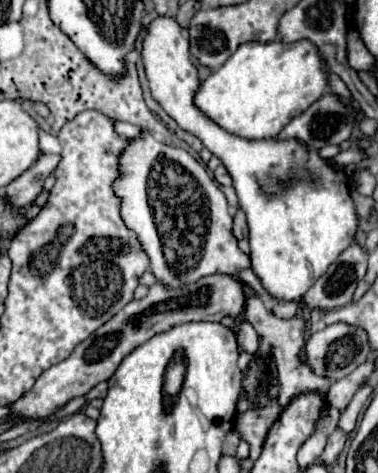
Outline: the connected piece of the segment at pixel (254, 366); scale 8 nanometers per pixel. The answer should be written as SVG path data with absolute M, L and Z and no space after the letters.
M250 296L246 300L244 318L254 326L254 330L260 336L260 346L254 352L254 358L248 364L242 380L242 390L250 408L264 408L270 404L270 400L276 400L280 410L284 410L292 400L296 400L296 396L302 396L304 392L316 392L320 396L328 394L330 380L316 376L300 360L300 350L306 344L306 336L304 336L306 324L302 318L296 318L296 316L290 320L276 318L270 310L264 308L258 296Z

